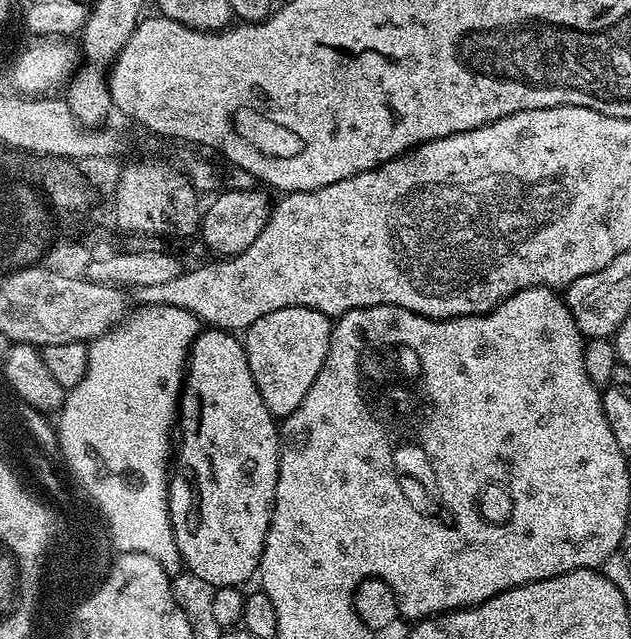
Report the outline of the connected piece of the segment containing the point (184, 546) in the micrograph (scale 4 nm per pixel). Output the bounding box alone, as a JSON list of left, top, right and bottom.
[169,327,281,589]

